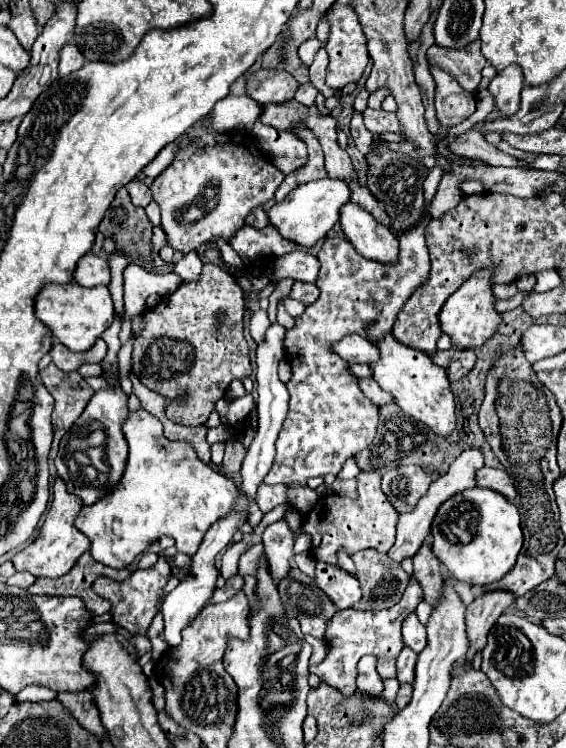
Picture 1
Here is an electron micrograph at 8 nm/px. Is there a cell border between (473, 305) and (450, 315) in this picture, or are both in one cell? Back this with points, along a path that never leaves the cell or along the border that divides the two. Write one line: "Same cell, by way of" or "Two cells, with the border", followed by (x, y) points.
Same cell, by way of (457, 302)

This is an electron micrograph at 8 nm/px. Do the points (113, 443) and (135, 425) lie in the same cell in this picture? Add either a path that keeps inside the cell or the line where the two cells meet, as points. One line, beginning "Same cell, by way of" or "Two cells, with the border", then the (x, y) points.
Two cells, with the border (120, 482), (122, 475), (124, 475), (129, 455), (129, 447), (124, 437), (122, 425), (126, 422), (131, 412)

